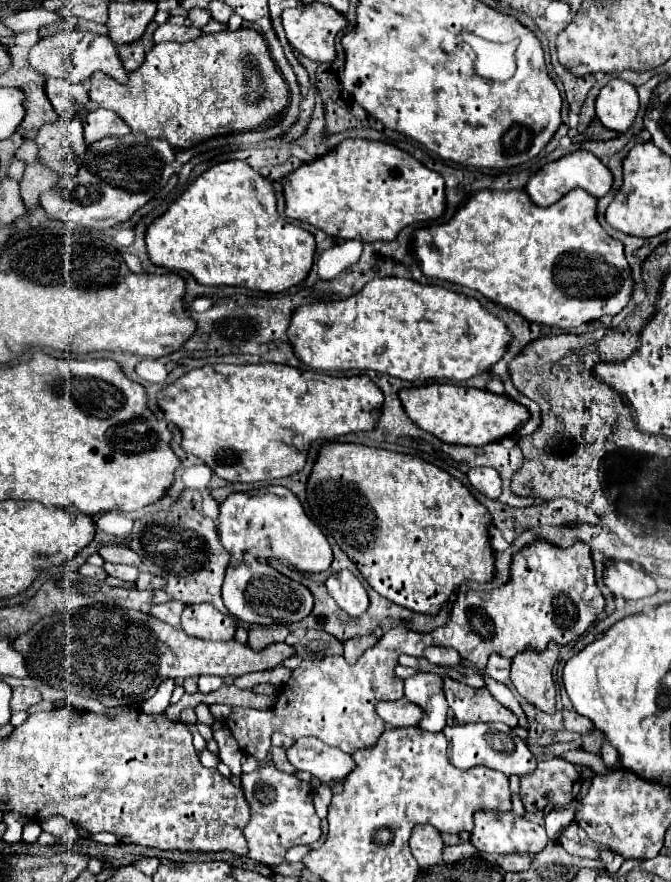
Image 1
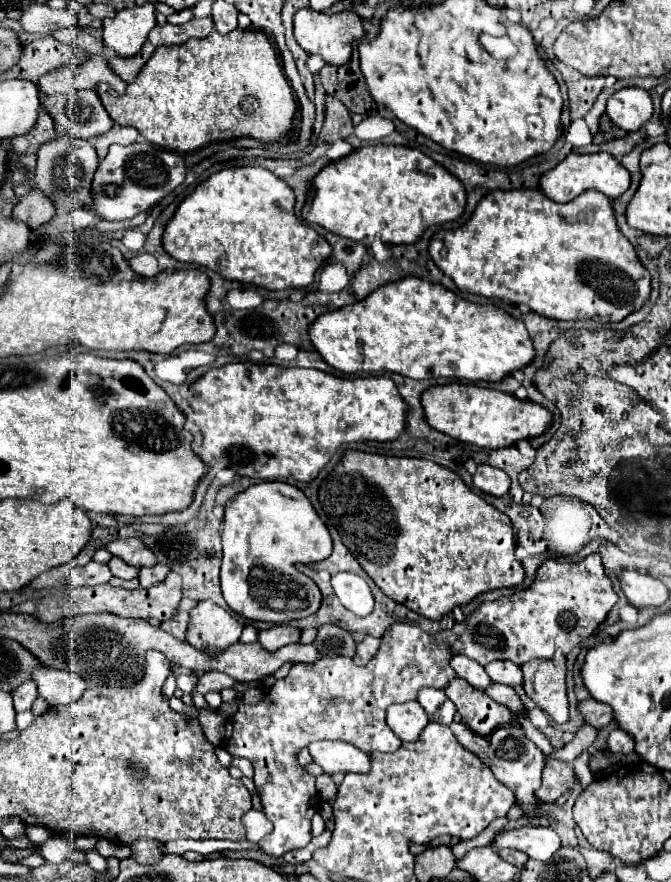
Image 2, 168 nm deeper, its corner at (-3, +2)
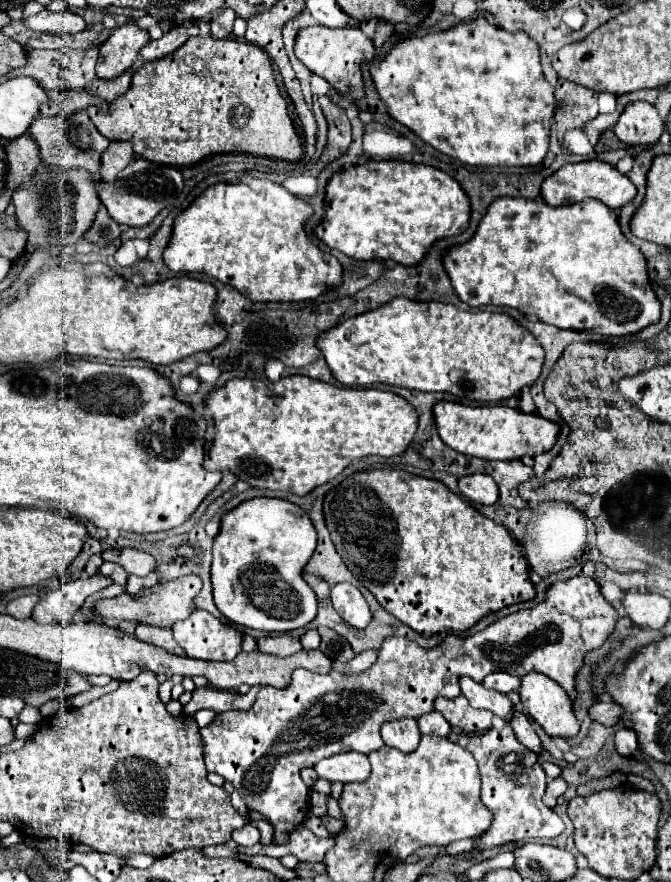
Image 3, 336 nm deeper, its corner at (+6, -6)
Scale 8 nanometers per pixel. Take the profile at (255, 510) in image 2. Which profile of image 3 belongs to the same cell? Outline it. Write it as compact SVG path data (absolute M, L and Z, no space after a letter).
M251 498L239 504L237 508L229 510L227 514L223 514L221 530L215 536L213 544L213 566L211 566L213 598L219 612L239 626L263 632L289 632L309 624L317 614L317 600L315 592L301 578L301 572L309 562L309 558L313 556L315 544L317 532L307 512L303 512L303 508L299 508L297 504L291 504L281 498Z

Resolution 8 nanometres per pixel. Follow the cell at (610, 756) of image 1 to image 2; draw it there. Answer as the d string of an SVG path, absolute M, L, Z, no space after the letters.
M616 728L612 734L610 734L610 738L608 738L608 748L610 748L610 752L622 752L622 754L630 754L630 752L634 752L634 738L628 734L628 732L624 732L622 728Z

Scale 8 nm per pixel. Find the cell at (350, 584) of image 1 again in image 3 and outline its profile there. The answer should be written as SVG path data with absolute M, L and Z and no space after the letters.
M343 582L331 586L331 602L337 614L353 628L365 628L371 622L369 606L363 594L353 584Z

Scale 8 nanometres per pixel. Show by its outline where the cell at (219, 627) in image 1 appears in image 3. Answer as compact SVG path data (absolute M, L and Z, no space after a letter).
M193 610L187 620L173 624L175 642L197 660L233 660L241 652L243 634L205 610Z

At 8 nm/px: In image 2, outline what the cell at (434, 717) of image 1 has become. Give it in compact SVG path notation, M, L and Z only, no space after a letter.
M424 688L418 694L418 702L424 708L424 712L428 714L430 722L440 722L440 724L452 724L452 718L456 714L456 706L452 704L452 700L446 698L446 694L442 690L432 690L432 688Z

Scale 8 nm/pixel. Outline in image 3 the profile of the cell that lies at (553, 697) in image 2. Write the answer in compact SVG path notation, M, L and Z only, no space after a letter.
M529 672L521 678L519 696L533 720L549 736L569 738L579 732L571 698L551 678Z

